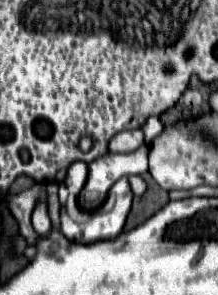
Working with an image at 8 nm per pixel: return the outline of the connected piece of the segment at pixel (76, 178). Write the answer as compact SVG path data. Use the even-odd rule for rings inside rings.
M73 162L69 166L69 172L67 172L65 182L58 186L58 197L61 207L65 206L69 192L79 192L85 186L87 174L89 174L89 170L87 170L87 164L85 162Z

